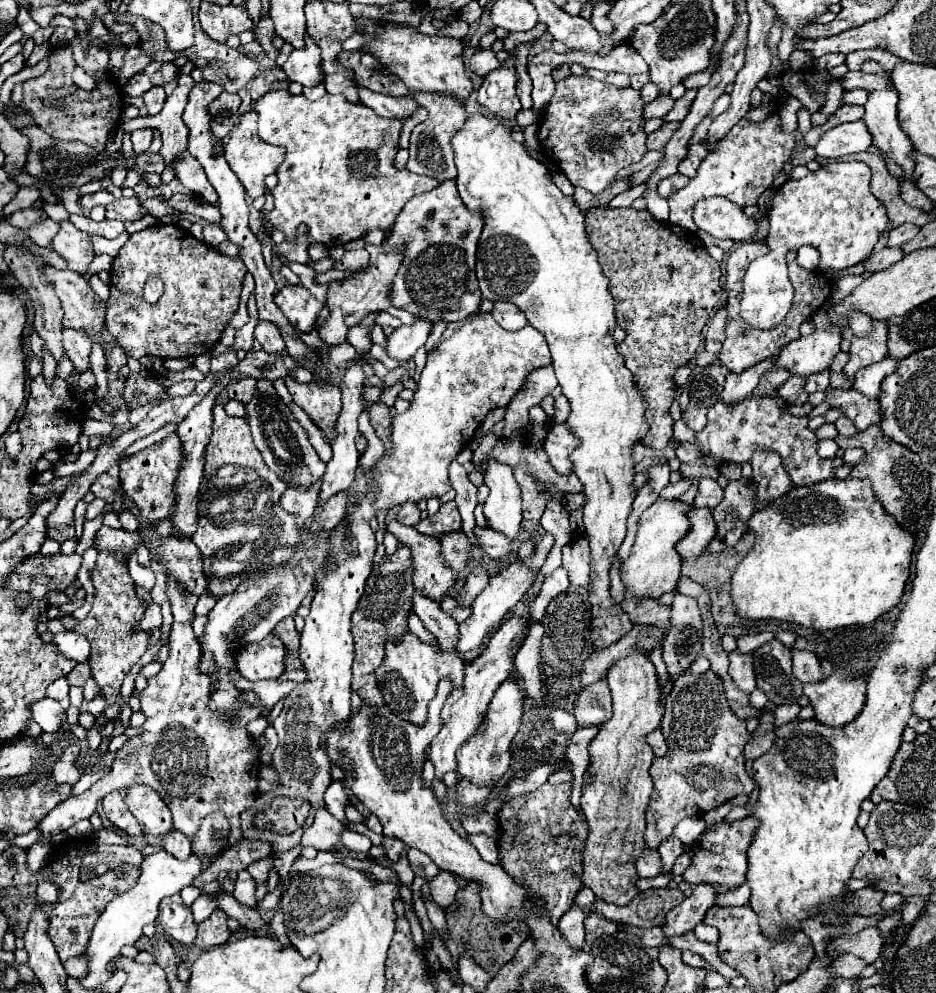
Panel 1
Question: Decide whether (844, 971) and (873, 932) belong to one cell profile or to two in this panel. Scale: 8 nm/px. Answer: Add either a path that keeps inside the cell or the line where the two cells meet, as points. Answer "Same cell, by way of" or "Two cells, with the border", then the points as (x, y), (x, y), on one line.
Two cells, with the border (837, 957), (845, 953), (853, 954), (854, 956), (857, 956), (858, 958), (867, 961), (868, 964)

